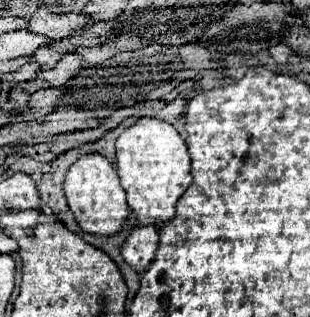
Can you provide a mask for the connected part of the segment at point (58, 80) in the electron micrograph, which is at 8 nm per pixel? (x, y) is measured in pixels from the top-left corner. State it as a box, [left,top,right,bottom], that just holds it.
[19,53,87,93]

